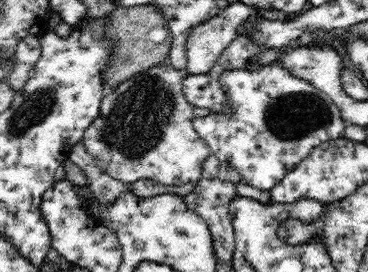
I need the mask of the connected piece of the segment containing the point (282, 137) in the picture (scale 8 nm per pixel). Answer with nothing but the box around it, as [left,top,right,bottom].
[192,61,348,191]

